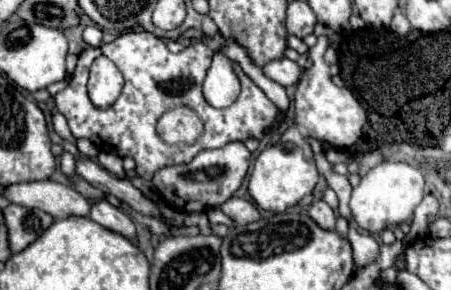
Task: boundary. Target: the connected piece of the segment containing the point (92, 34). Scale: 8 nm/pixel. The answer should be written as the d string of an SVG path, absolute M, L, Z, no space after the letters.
M88 26L84 30L84 40L90 44L90 46L100 46L100 40L102 40L102 30L98 26Z

